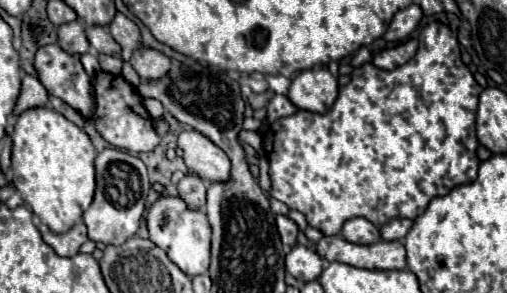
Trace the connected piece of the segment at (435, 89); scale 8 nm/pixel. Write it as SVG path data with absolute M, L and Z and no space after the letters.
M429 23L419 33L417 55L403 67L385 71L373 63L365 63L353 69L351 81L339 89L339 97L327 113L297 111L267 127L263 145L273 181L271 195L287 203L289 209L301 211L309 225L323 231L323 235L337 235L343 223L353 217L365 217L377 227L393 217L415 219L425 211L429 199L447 195L453 187L477 177L479 141L475 135L475 117L481 91L461 61L455 33L441 23Z

